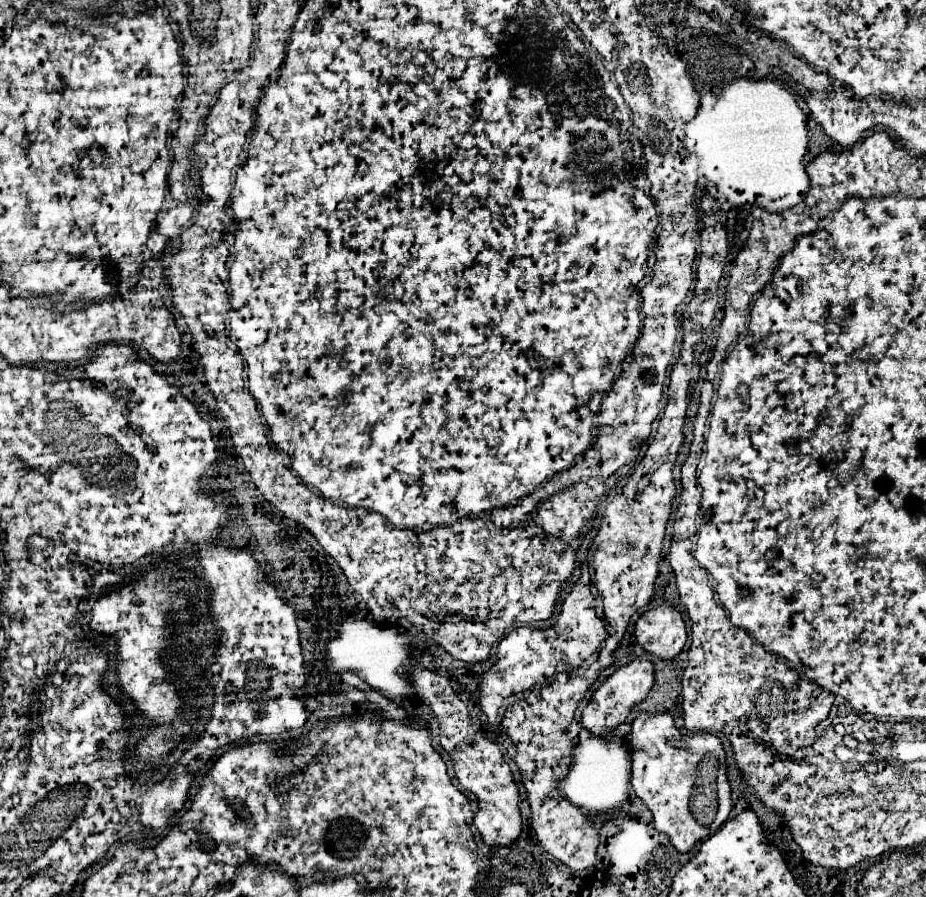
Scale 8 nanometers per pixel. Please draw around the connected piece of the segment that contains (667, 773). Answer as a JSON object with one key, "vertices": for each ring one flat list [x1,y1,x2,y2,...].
{"vertices":[[640,714,630,738,632,786,654,818,654,828,670,836,678,852,690,852,696,842,716,834,732,810,726,778,726,754,714,734,680,734,674,718,664,714]]}

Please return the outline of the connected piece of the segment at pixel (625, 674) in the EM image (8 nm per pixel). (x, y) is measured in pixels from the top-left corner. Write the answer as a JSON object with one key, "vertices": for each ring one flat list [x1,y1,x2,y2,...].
{"vertices":[[634,658,630,664,618,668,610,678,606,678,604,684,594,692,594,696,590,698,590,702,586,704,586,708,582,712,582,726,588,728,594,736,610,738,612,730,628,718,630,710,648,696,652,684,654,684,652,662,642,660,642,658]]}

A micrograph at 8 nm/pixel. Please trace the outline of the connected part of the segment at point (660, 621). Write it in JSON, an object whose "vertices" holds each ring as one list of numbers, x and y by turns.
{"vertices":[[662,604,638,618,634,636,646,652,662,660,674,660,686,644,686,624,678,610]]}

